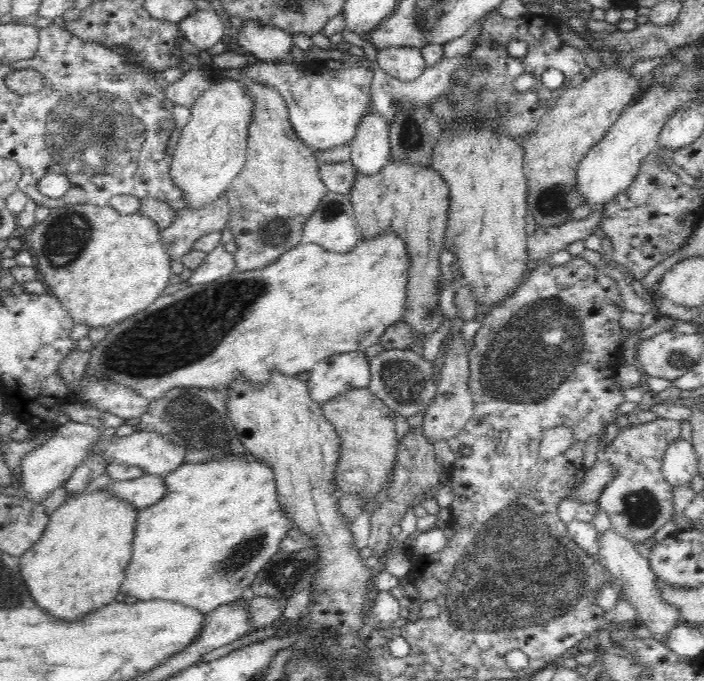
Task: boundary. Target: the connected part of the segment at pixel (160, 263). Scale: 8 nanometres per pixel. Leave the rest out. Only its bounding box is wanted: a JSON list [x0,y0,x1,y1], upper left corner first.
[28,204,173,328]

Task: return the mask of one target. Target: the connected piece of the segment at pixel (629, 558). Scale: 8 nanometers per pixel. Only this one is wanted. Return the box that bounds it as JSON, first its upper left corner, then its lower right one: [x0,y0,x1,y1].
[598,528,681,644]

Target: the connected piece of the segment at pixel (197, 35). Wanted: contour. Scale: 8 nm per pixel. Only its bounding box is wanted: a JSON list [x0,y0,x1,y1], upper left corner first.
[178,9,225,50]

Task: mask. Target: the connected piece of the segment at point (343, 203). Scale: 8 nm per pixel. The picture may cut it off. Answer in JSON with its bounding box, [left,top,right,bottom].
[300,191,360,252]

